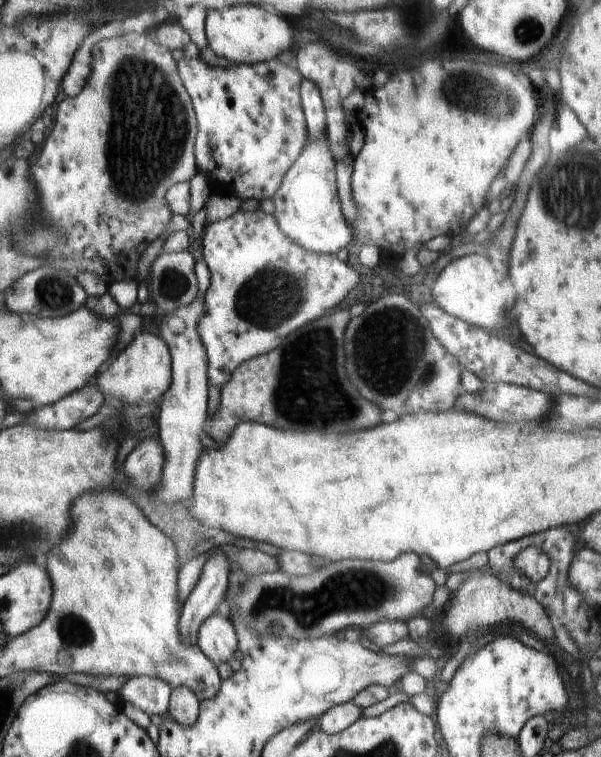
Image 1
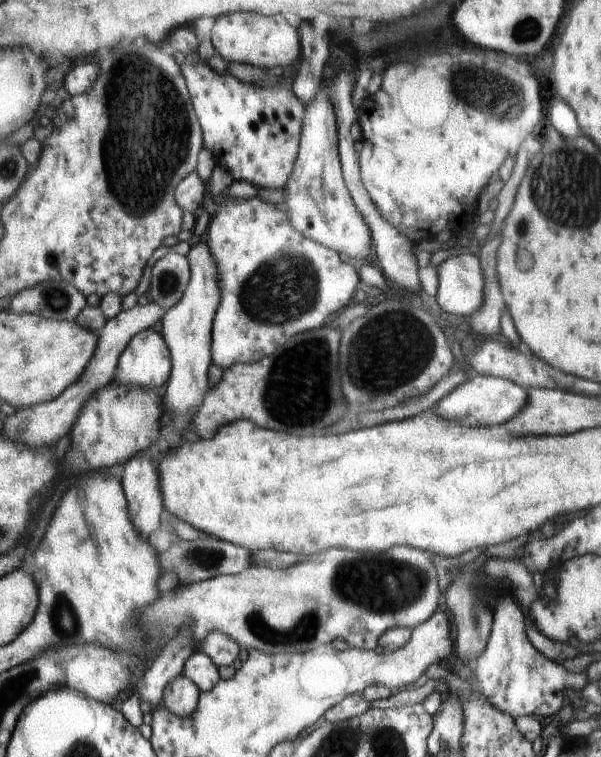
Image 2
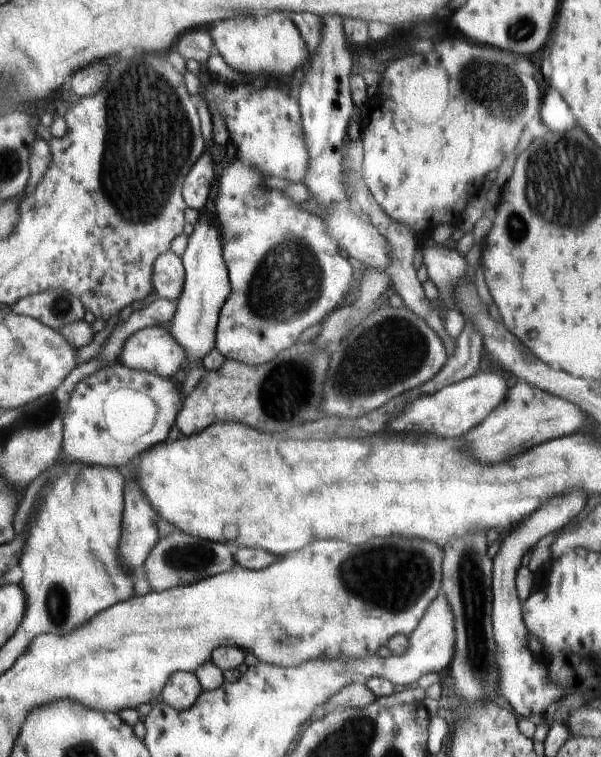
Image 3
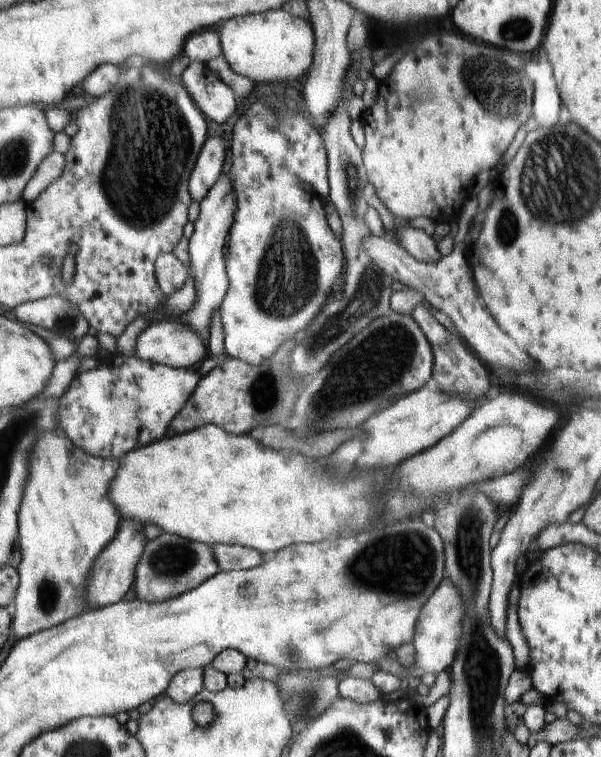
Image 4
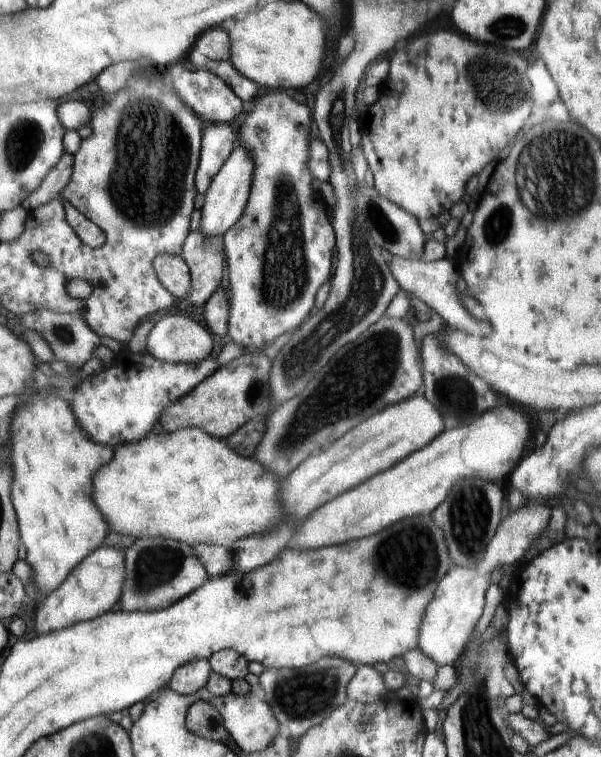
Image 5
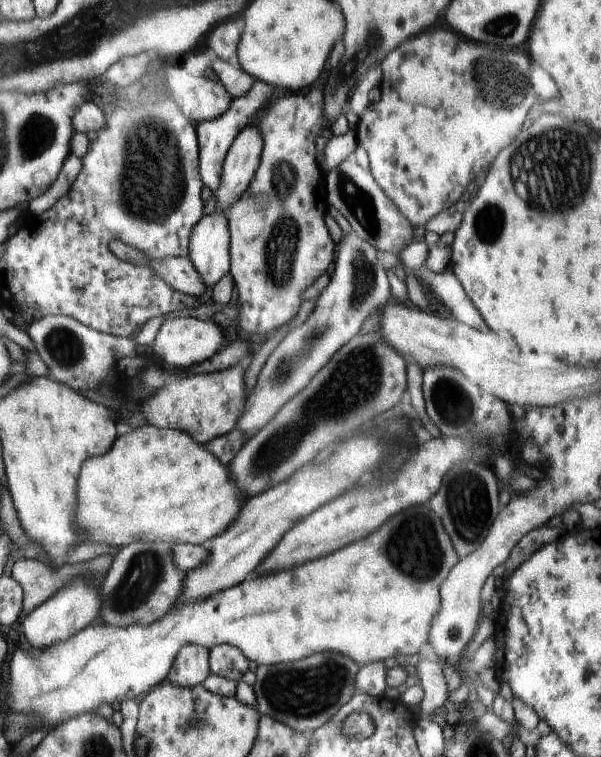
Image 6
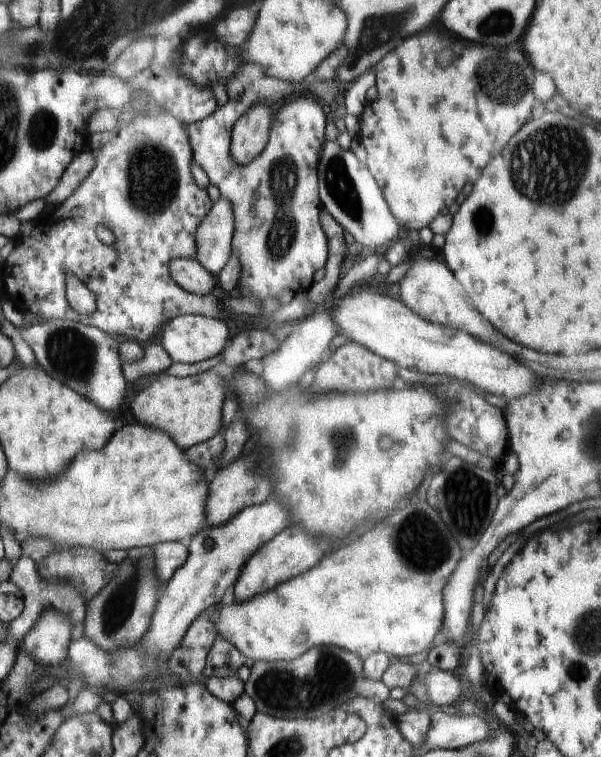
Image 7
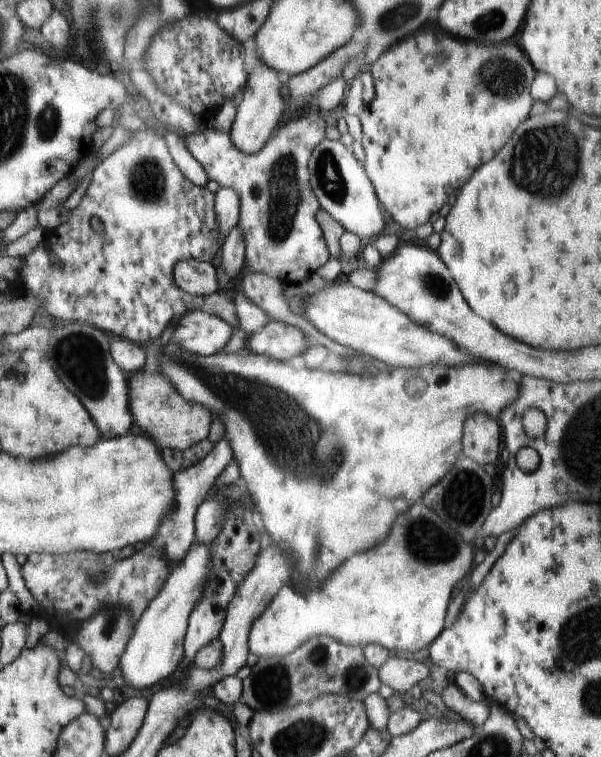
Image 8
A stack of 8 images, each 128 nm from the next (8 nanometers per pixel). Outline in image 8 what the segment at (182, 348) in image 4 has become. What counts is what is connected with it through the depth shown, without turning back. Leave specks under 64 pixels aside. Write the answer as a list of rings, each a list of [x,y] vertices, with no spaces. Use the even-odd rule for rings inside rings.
[[[200,310],[188,311],[178,322],[173,340],[180,348],[196,356],[221,352],[228,344],[234,328],[222,318]]]

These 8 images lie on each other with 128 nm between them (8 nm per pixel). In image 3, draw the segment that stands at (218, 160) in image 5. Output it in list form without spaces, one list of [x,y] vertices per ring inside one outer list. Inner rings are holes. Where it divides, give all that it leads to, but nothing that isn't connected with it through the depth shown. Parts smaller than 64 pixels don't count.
[[[205,151],[184,178],[182,196],[188,208],[199,210],[206,202],[209,202],[208,198],[213,180],[214,162],[212,162],[212,154],[210,151]],[[236,157],[230,162],[229,166],[223,170],[222,178],[220,178],[220,186],[218,186],[218,195],[216,196],[216,202],[214,202],[214,208],[216,208],[216,222],[222,232],[222,254],[228,269],[231,286],[230,294],[224,306],[220,309],[215,334],[215,348],[225,359],[240,361],[247,365],[263,365],[270,362],[277,354],[280,354],[281,350],[291,347],[298,341],[298,338],[302,336],[302,332],[304,332],[306,328],[310,328],[310,326],[314,326],[314,324],[322,323],[332,310],[336,310],[336,308],[340,307],[340,304],[347,302],[354,278],[354,276],[352,276],[352,266],[347,258],[343,258],[340,255],[339,246],[334,241],[334,238],[328,236],[328,230],[326,230],[326,226],[324,226],[323,219],[307,212],[301,208],[300,204],[293,202],[291,198],[285,197],[282,190],[268,187],[266,185],[266,176],[264,176],[262,172],[258,172],[250,162],[244,162],[244,160],[240,160],[239,157]]]

